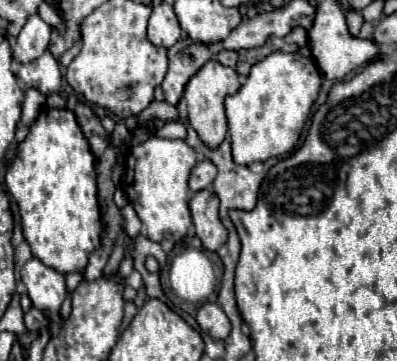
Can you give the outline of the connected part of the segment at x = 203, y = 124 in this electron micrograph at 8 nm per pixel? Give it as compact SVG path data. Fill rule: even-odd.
M216 60L206 62L186 84L184 88L184 98L188 102L188 122L190 126L198 132L200 140L208 146L208 148L218 148L228 132L228 124L226 124L226 114L224 114L224 98L228 94L236 94L240 88L240 80L236 70L222 66Z

